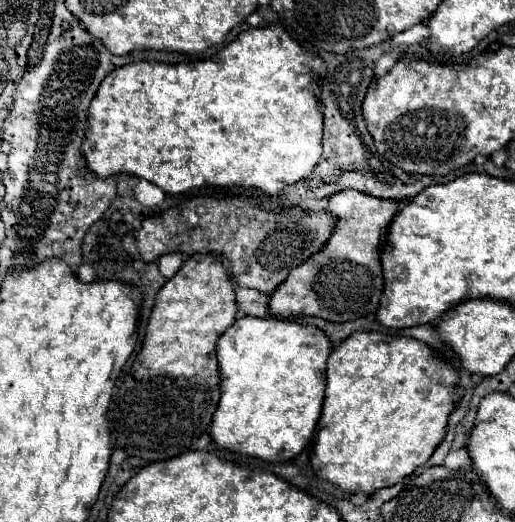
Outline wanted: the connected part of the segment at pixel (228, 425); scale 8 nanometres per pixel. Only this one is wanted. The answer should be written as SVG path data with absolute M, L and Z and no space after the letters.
M238 318L218 342L218 364L222 376L222 396L212 418L212 440L230 452L260 458L264 462L288 462L298 456L314 438L326 388L326 360L332 352L328 336L308 324L284 318Z

